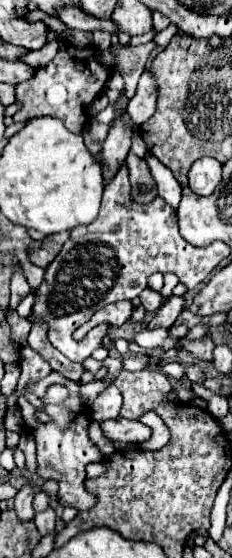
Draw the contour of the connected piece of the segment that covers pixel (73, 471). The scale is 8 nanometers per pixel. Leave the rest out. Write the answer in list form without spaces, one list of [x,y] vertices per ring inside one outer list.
[[[51,372],[47,378],[43,378],[43,382],[37,382],[35,386],[31,386],[31,392],[39,394],[39,396],[45,396],[47,388],[51,384],[61,384],[61,386],[67,386],[69,388],[69,396],[61,402],[61,404],[55,404],[55,406],[43,406],[43,410],[49,414],[49,422],[47,424],[41,424],[35,420],[35,408],[25,400],[21,398],[17,404],[21,408],[21,414],[23,414],[23,420],[25,420],[25,426],[27,430],[33,434],[35,438],[35,444],[37,444],[37,474],[41,480],[55,480],[59,484],[59,490],[57,490],[57,502],[61,506],[73,506],[77,508],[79,512],[83,510],[89,510],[93,508],[95,504],[95,496],[89,494],[87,490],[83,490],[83,482],[85,482],[85,466],[89,462],[99,462],[103,458],[101,450],[97,450],[97,446],[87,438],[87,426],[89,426],[89,414],[87,410],[83,408],[83,402],[79,398],[79,384],[77,382],[69,382],[65,380],[61,374],[57,372]]]

